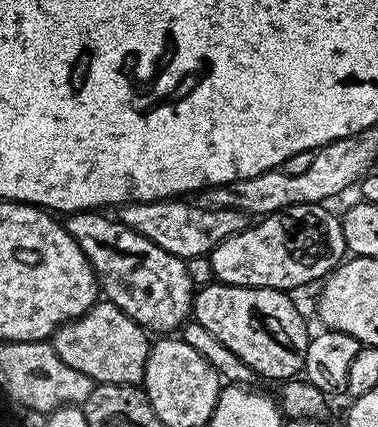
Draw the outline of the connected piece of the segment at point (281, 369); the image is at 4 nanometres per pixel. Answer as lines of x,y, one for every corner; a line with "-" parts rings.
212,282
196,291
193,320
205,326
217,342
225,342
241,362
254,370
256,377
282,382
302,373
309,339
307,324
291,298
288,293
272,288
246,288

